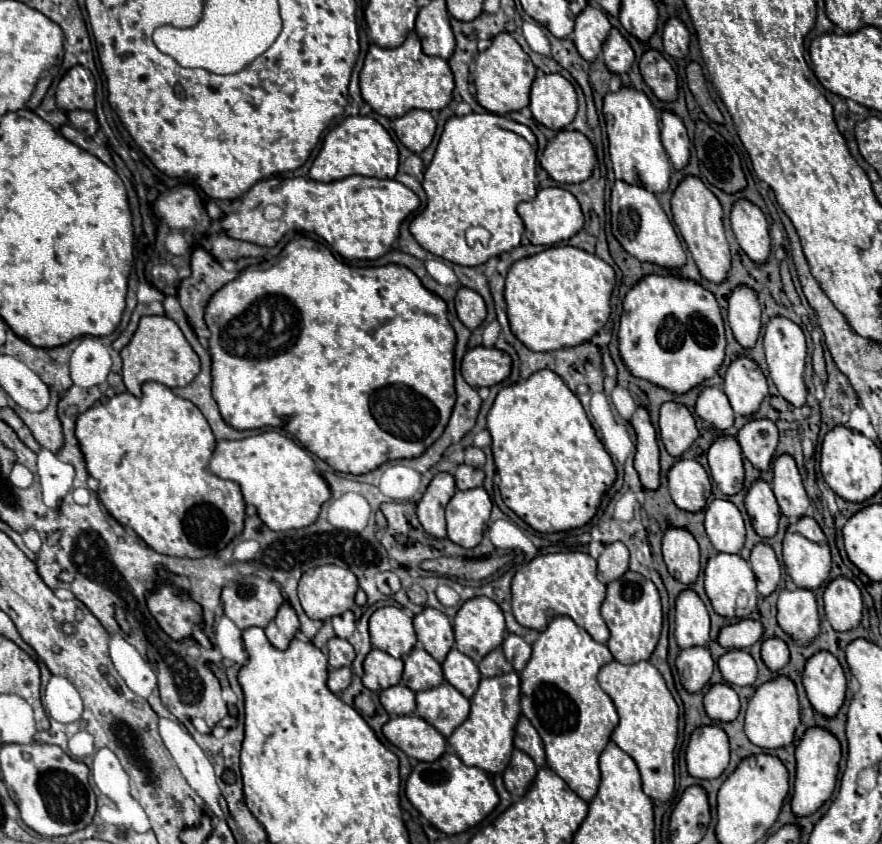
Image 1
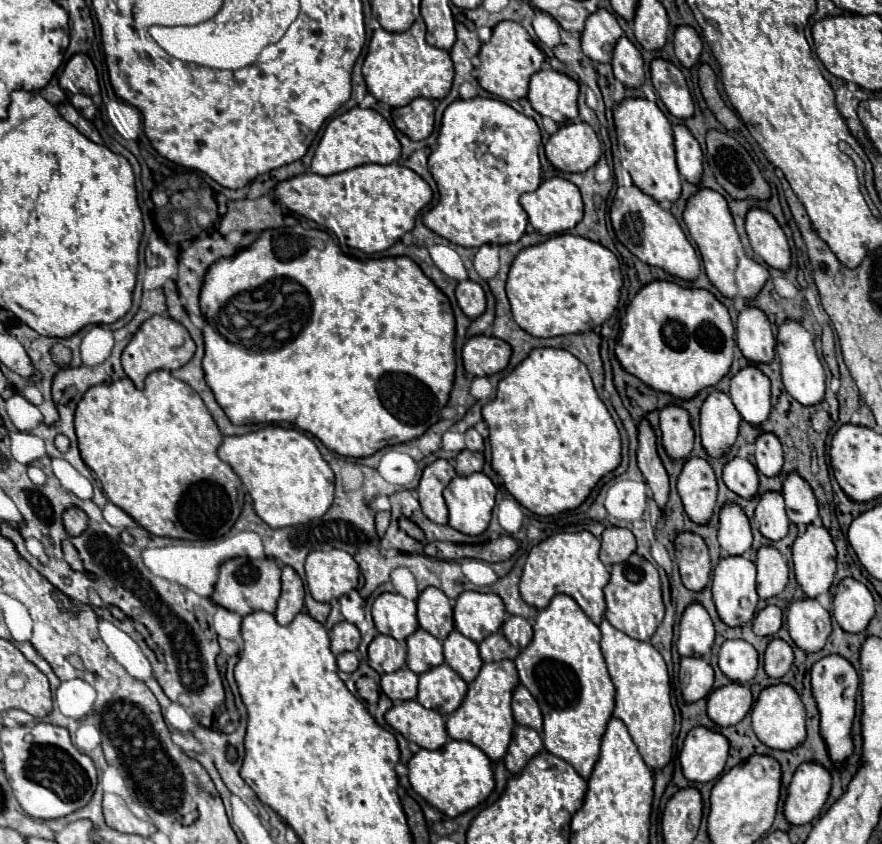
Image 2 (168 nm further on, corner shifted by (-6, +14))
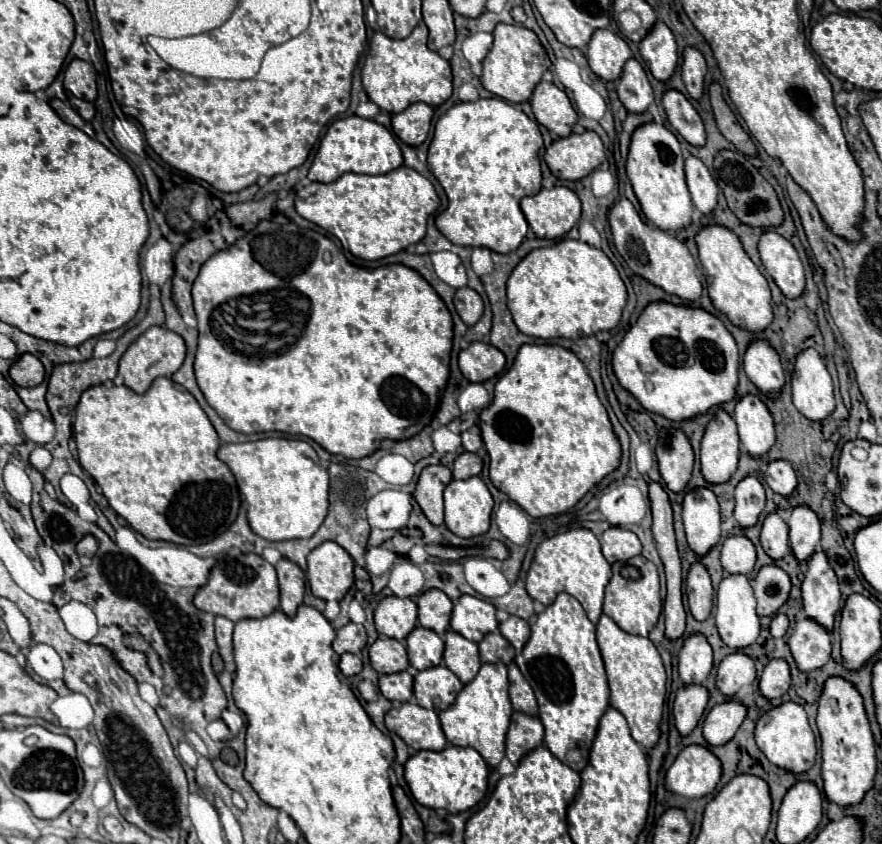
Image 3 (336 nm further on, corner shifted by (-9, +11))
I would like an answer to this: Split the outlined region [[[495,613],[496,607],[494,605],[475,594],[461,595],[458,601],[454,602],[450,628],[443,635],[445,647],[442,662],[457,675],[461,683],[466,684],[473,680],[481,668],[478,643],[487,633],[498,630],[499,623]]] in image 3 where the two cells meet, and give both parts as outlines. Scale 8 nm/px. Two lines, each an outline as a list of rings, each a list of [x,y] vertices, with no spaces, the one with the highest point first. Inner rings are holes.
[[[464,594],[454,602],[450,630],[479,643],[487,633],[498,630],[496,607],[478,595]]]
[[[447,630],[444,638],[444,653],[442,662],[450,671],[457,675],[461,683],[473,680],[481,668],[478,643],[465,639],[459,633]]]

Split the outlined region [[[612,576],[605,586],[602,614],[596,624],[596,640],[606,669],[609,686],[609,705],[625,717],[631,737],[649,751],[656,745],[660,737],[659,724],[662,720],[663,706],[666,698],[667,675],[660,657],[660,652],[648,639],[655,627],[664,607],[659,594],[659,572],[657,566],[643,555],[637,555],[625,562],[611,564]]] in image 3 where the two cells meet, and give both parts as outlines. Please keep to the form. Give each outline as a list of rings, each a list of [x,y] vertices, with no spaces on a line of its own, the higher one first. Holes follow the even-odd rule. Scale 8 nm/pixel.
[[[643,555],[625,562],[611,564],[612,576],[605,586],[602,614],[607,615],[627,633],[648,637],[655,627],[664,607],[659,594],[659,572],[657,566]]]
[[[601,614],[599,621],[596,624],[596,640],[603,659],[603,664],[606,669],[607,682],[609,686],[609,705],[621,715],[625,717],[631,737],[649,751],[656,745],[660,737],[659,724],[662,720],[663,706],[666,698],[666,683],[667,675],[665,675],[665,667],[660,657],[660,652],[653,645],[653,642],[648,637],[642,635],[631,635],[623,631],[611,617]]]

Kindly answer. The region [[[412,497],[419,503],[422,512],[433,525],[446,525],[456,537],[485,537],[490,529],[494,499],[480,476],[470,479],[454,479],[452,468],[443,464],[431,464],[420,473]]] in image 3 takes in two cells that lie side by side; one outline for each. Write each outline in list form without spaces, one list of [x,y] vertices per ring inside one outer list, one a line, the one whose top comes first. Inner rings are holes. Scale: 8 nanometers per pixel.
[[[431,464],[420,473],[412,497],[433,525],[444,525],[444,492],[451,480],[452,468],[443,464]]]
[[[480,476],[453,479],[444,492],[444,525],[456,537],[485,537],[494,499]]]

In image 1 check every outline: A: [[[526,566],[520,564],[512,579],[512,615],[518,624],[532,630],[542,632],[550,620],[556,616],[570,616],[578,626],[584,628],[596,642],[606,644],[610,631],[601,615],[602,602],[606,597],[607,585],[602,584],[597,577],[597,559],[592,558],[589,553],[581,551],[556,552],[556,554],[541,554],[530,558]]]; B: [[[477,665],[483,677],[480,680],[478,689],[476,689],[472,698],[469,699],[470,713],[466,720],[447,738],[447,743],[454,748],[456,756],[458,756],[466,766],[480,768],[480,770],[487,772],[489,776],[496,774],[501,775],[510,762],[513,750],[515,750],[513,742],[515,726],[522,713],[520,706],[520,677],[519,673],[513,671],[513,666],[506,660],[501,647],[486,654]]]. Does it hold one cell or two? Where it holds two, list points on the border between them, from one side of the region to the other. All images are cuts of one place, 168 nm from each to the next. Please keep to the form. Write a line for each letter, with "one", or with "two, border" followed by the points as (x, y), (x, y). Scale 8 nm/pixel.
A: one
B: two, border (512, 671), (497, 675), (483, 677)

